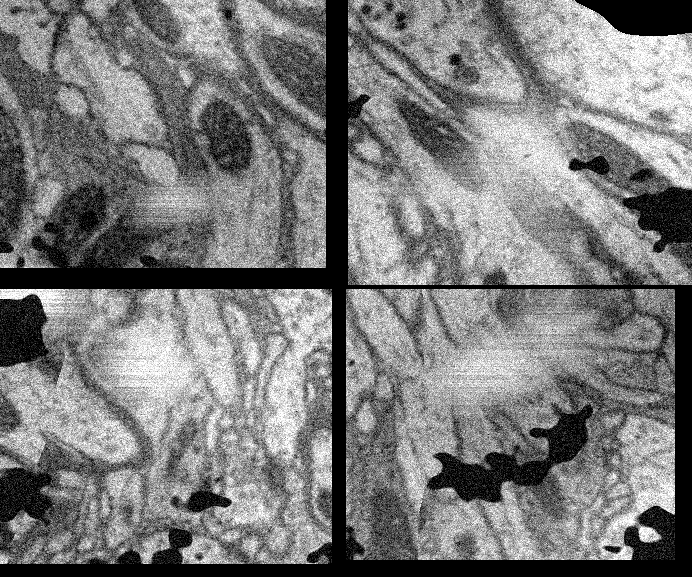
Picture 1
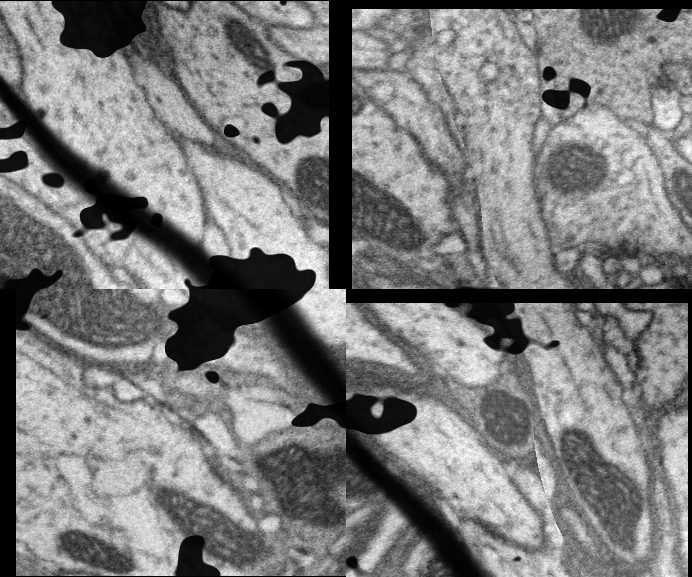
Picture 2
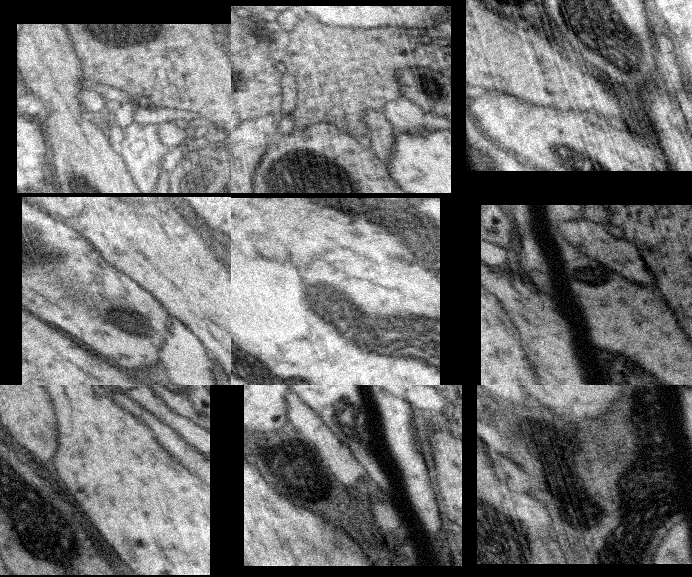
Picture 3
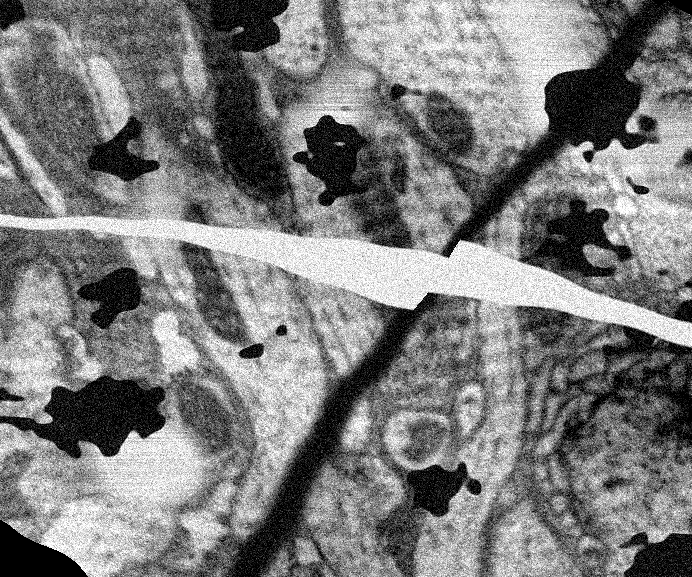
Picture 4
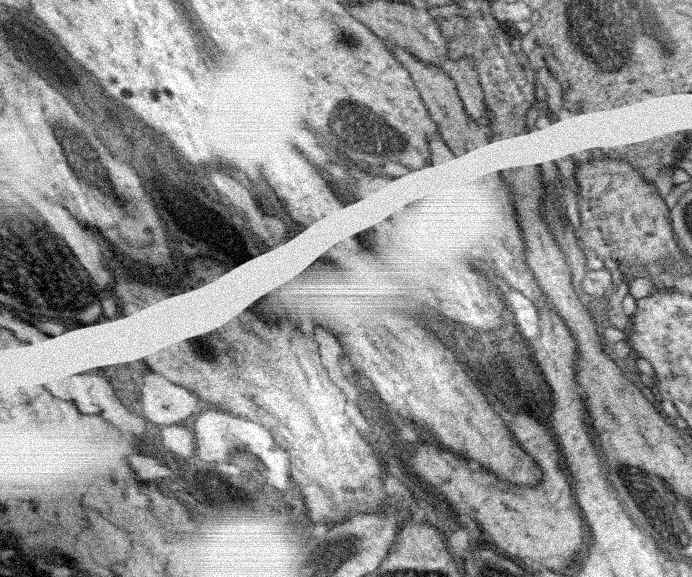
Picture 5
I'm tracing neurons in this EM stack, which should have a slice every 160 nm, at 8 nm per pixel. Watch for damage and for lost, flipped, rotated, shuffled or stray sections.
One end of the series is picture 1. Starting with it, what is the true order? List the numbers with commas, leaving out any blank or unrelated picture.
1, 4, 5, 2, 3

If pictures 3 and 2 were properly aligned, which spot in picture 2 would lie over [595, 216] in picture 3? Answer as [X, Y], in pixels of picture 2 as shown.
[360, 49]

